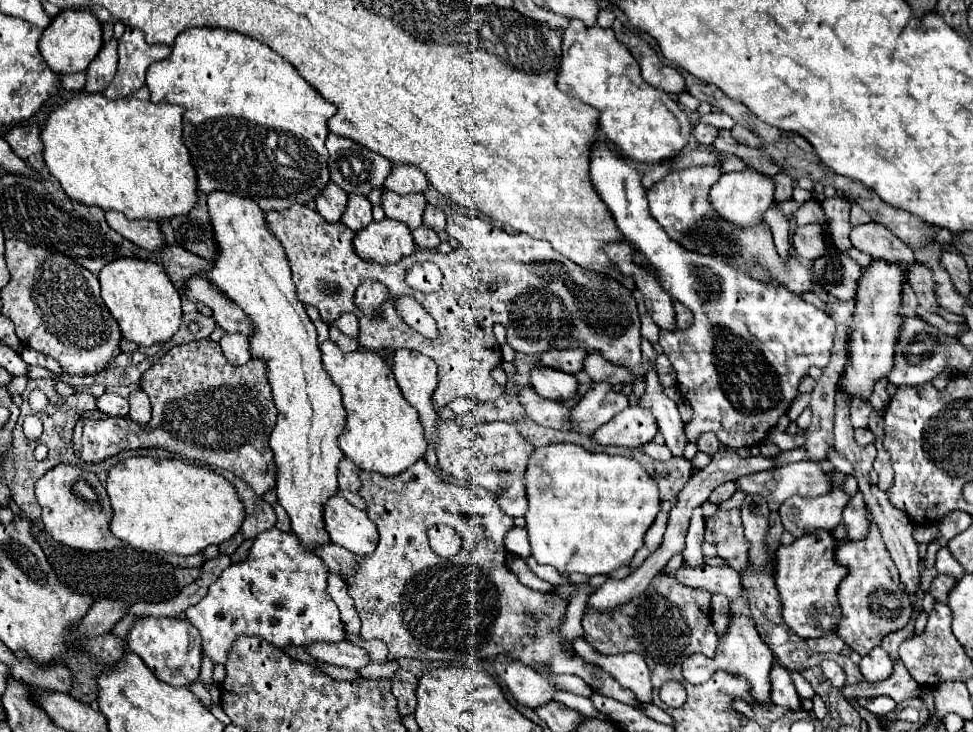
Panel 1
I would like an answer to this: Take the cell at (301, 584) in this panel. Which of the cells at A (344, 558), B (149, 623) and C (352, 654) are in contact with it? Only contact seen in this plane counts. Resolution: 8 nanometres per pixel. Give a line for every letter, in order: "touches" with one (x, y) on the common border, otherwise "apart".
A: touches (322, 560)
B: touches (198, 631)
C: touches (324, 642)

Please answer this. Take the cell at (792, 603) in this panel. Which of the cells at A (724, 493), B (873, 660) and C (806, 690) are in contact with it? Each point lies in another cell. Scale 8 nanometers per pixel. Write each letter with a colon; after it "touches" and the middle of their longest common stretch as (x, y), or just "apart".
A: apart
B: apart
C: apart

